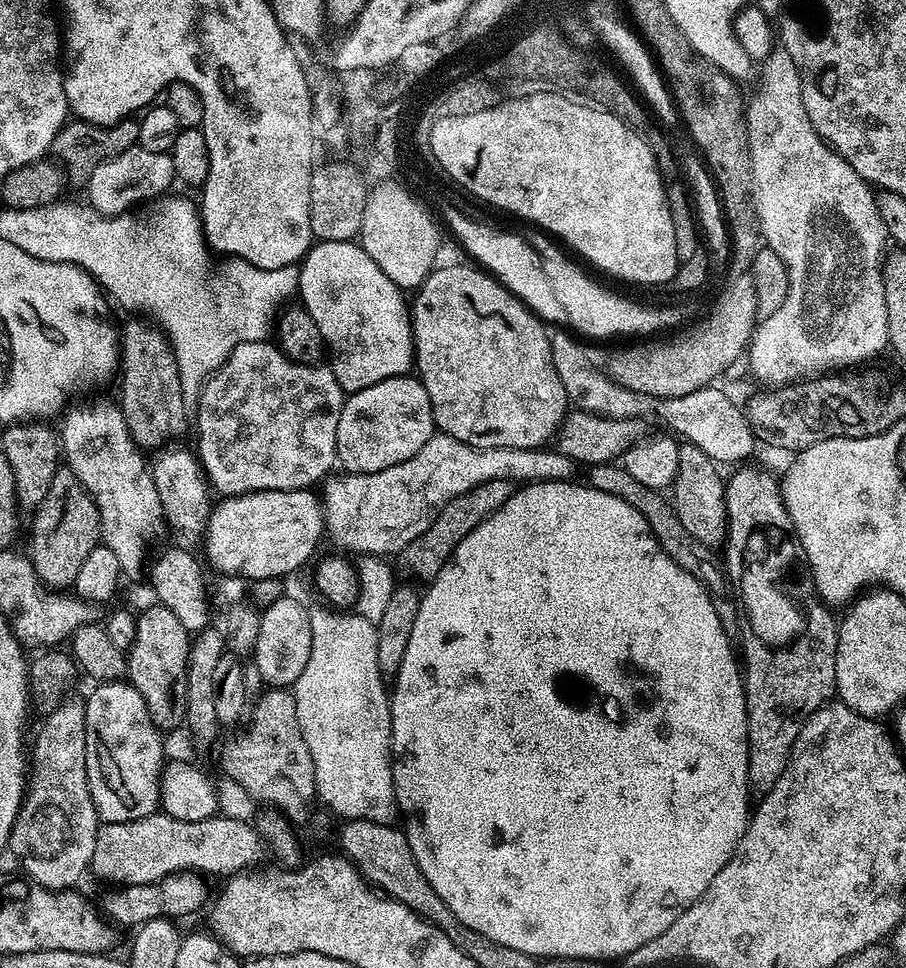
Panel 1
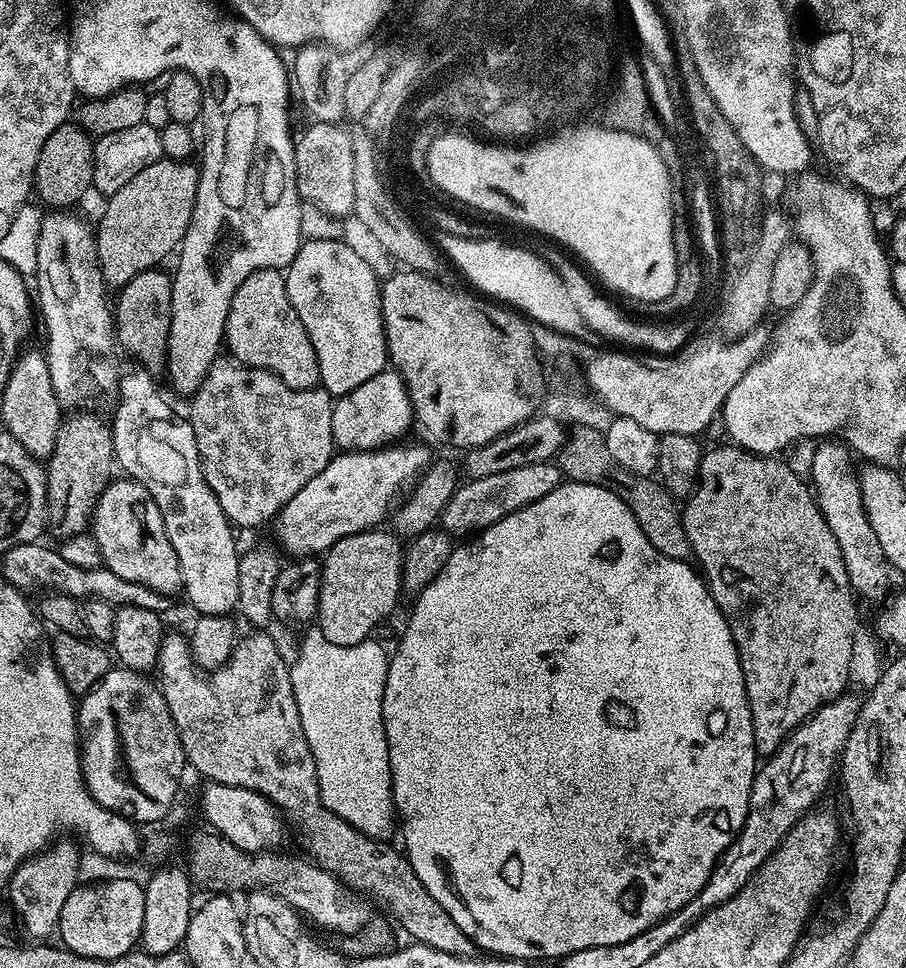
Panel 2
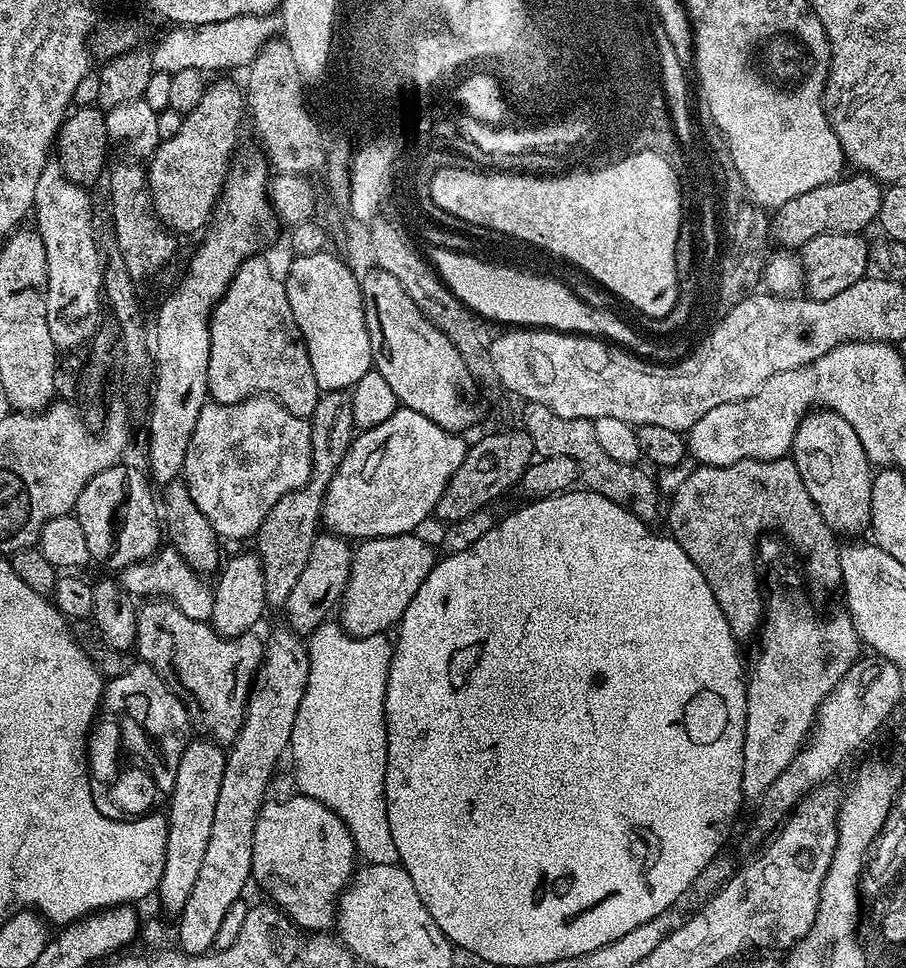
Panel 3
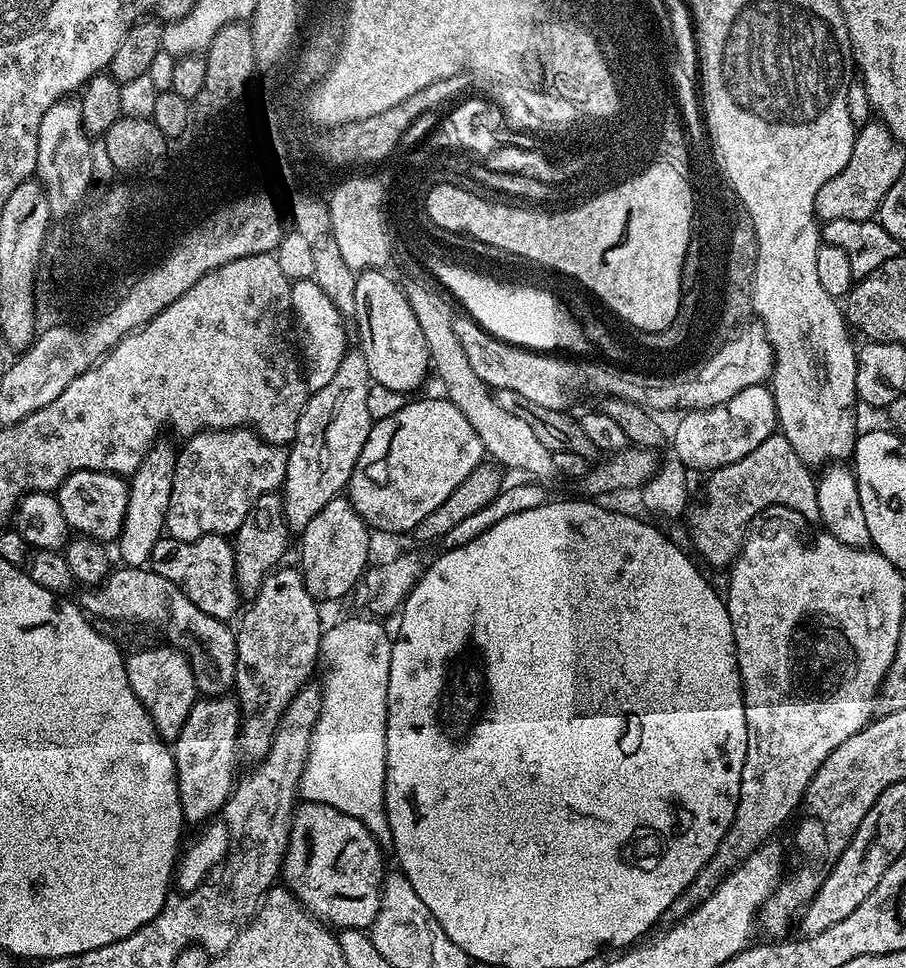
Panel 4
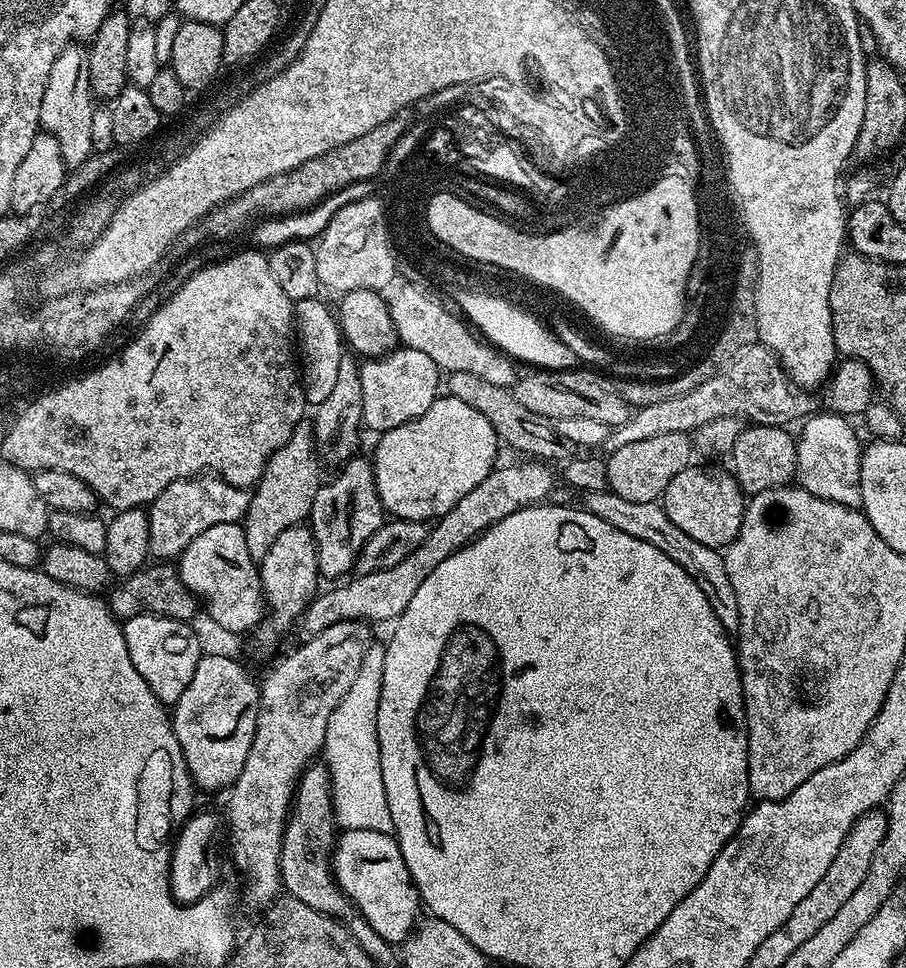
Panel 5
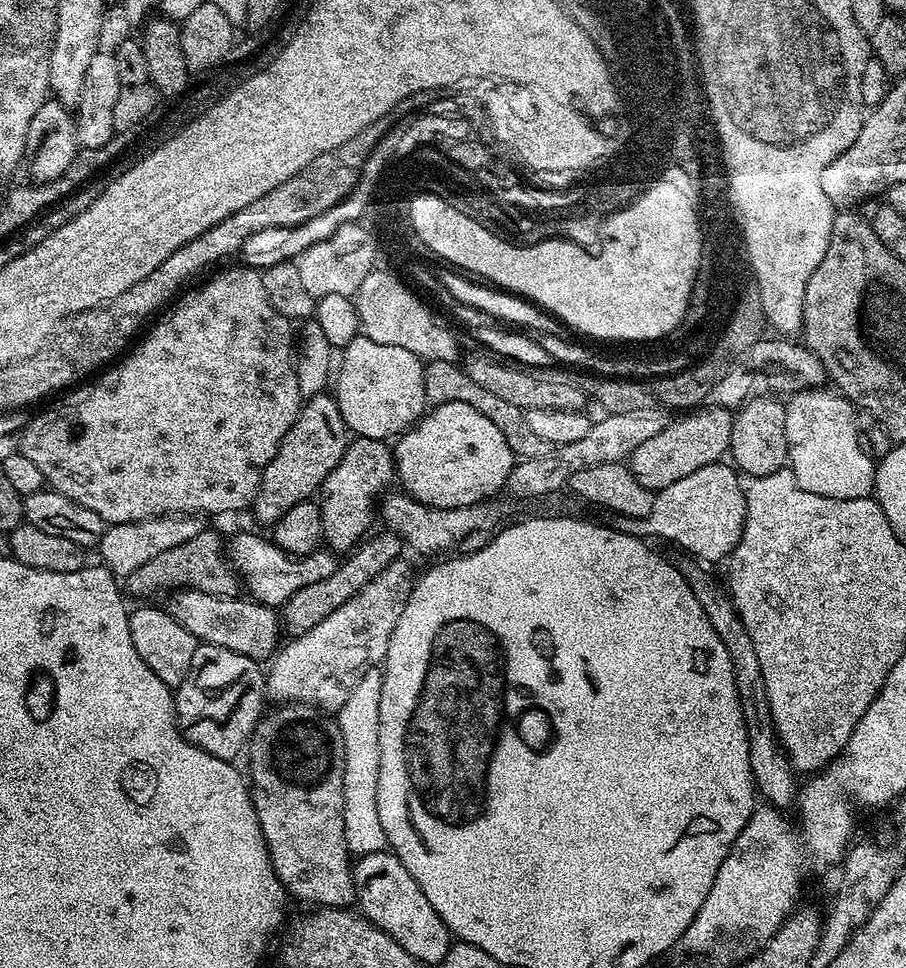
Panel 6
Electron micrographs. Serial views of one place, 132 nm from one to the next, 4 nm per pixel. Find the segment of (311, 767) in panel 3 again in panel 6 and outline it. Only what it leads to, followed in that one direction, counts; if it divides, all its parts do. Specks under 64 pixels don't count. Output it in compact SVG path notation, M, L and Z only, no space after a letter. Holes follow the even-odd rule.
M374 667L350 690L350 698L342 702L335 717L342 730L342 746L346 746L346 774L344 775L344 837L349 853L359 858L366 854L383 852L388 848L386 830L378 818L378 702L382 702L383 671Z

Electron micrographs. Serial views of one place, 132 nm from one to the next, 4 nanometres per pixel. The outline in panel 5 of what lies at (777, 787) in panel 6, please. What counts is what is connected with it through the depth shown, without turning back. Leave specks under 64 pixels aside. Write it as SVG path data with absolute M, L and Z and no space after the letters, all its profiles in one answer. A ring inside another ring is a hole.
M609 490L585 492L582 500L586 511L602 518L602 522L610 522L614 530L622 530L622 534L634 534L634 538L642 538L642 542L658 546L666 558L674 558L674 562L678 562L678 566L682 566L682 570L686 570L686 574L690 574L690 578L702 586L702 594L710 598L710 606L714 606L714 614L718 622L722 622L725 632L739 633L738 598L734 598L734 586L730 586L730 574L726 574L726 562L721 549L702 545L697 539L690 538L689 534L667 517L666 510L657 501L628 502Z

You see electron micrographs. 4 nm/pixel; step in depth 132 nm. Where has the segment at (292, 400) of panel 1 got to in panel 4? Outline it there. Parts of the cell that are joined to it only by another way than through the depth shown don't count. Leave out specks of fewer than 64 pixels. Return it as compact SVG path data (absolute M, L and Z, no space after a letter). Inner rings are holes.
M247 426L196 432L187 437L183 444L184 449L181 447L176 453L170 510L164 523L171 539L194 542L203 536L231 537L238 530L238 526L242 526L242 518L250 514L250 506L254 506L258 498L276 492L283 485L288 465L287 451L281 445L267 444L257 432Z

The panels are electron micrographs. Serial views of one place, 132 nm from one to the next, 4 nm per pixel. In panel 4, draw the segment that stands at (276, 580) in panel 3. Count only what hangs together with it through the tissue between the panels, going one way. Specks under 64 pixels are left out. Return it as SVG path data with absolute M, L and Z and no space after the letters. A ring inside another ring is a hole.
M352 346L330 382L326 382L322 390L309 395L298 418L296 436L287 449L288 465L282 485L282 503L284 520L289 529L305 528L310 518L326 506L326 502L347 489L350 474L354 474L354 466L358 466L358 454L362 454L362 446L366 446L366 438L370 438L374 423L366 402L366 394L370 394L373 382L366 358L359 347Z

